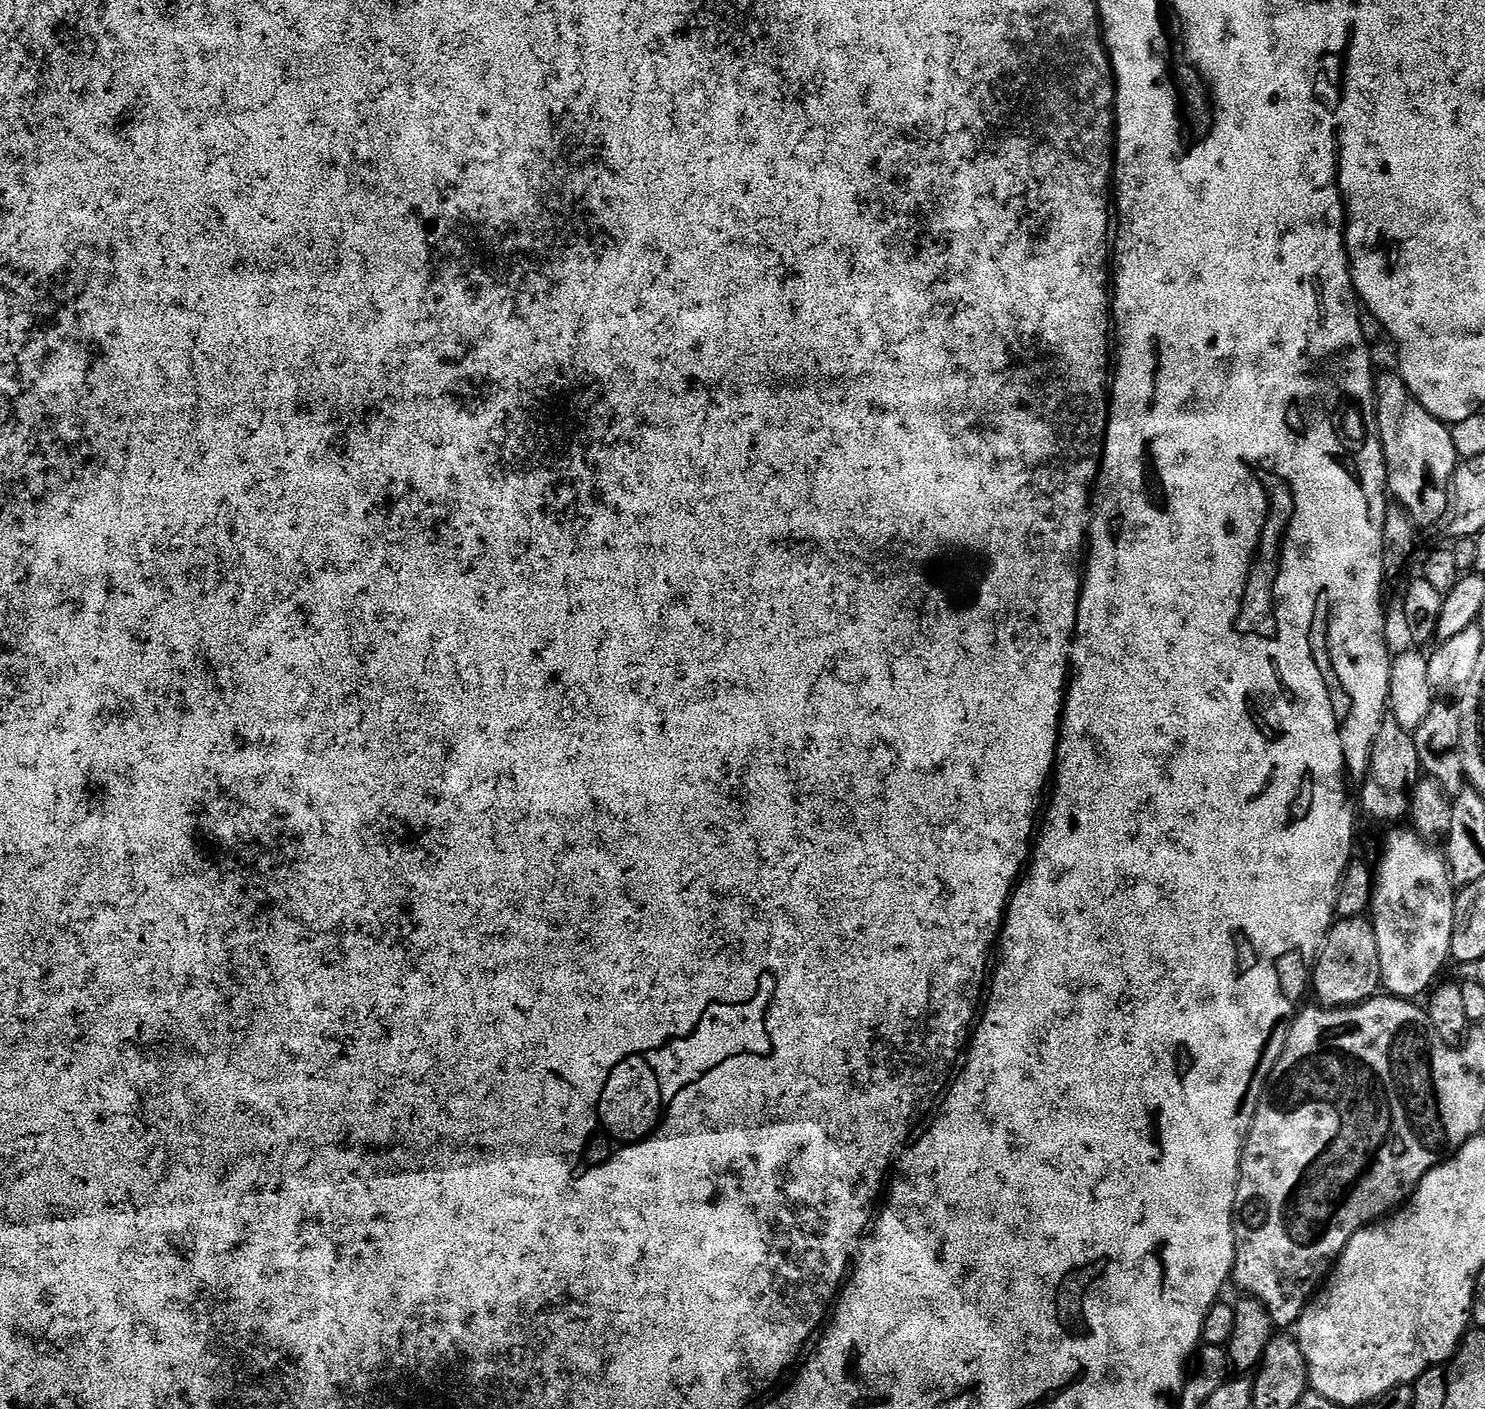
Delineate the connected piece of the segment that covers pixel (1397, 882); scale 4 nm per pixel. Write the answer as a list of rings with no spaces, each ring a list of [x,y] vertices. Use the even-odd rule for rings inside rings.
[[[1400,828],[1385,838],[1384,853],[1380,856],[1380,872],[1378,868],[1374,876],[1370,905],[1370,923],[1376,932],[1380,951],[1380,982],[1387,995],[1397,998],[1416,998],[1412,996],[1420,996],[1424,991],[1427,993],[1437,983],[1436,975],[1443,970],[1444,963],[1449,963],[1452,955],[1454,934],[1457,889],[1448,871],[1445,853],[1441,849],[1439,852],[1436,848],[1428,848],[1424,841],[1427,839],[1419,831],[1411,831]]]

